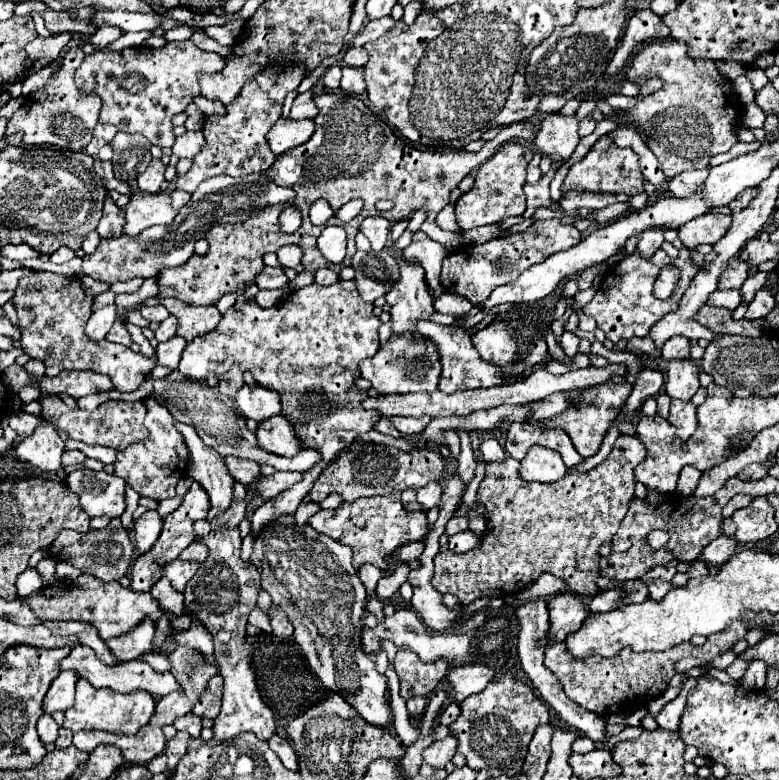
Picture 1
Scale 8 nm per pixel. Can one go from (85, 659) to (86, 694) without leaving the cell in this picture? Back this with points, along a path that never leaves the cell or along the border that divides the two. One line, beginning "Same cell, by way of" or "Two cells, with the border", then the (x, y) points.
Two cells, with the border (80, 677), (86, 678), (95, 688), (111, 688), (111, 690), (122, 693), (144, 690), (157, 700)

